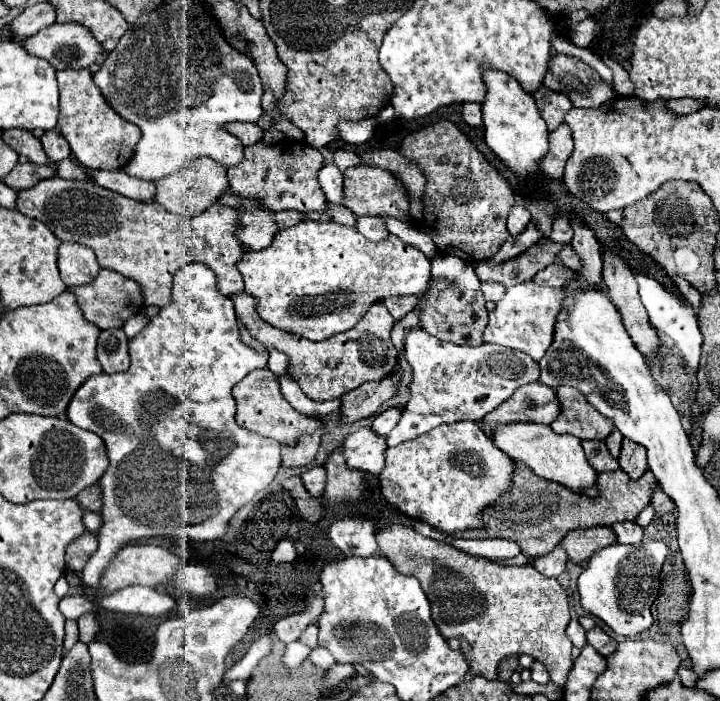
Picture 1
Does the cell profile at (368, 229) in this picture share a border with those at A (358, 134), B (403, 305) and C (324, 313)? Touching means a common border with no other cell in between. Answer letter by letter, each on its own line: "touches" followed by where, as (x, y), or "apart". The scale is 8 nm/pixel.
A: apart
B: apart
C: touches (369, 239)

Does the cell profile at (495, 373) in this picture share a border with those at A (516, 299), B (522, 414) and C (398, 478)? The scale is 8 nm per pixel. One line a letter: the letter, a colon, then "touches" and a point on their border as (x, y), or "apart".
A: touches (513, 348)
B: touches (507, 398)
C: touches (434, 428)

